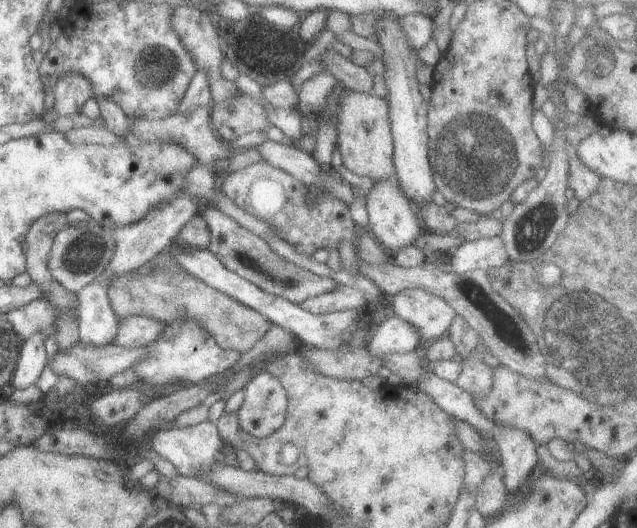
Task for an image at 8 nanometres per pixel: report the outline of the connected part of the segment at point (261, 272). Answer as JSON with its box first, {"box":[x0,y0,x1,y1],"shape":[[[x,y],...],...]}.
{"box":[200,203,340,304],"shape":[[[205,203],[204,207],[200,209],[200,214],[208,228],[209,252],[216,256],[226,270],[233,272],[233,274],[243,278],[253,286],[257,286],[259,290],[267,292],[271,296],[283,298],[291,304],[299,304],[307,298],[321,296],[325,292],[331,292],[331,290],[339,288],[340,284],[335,280],[326,276],[317,276],[303,268],[298,268],[291,262],[287,262],[271,250],[261,237],[245,230],[241,224],[226,216],[211,204]]]}

